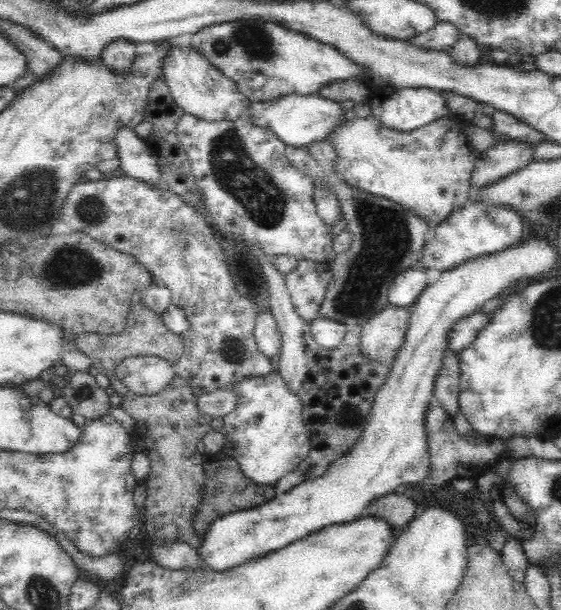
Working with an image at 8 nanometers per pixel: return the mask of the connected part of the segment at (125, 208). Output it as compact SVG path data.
M121 176L74 184L63 203L60 220L77 233L89 235L135 257L149 271L153 286L163 286L170 291L172 304L183 310L190 325L182 335L184 352L175 364L176 378L185 379L192 387L214 391L231 387L244 378L261 377L272 371L270 359L261 354L254 339L255 322L259 316L257 306L235 288L236 277L225 261L223 246L215 239L215 231L205 221L201 210L187 204L184 198L170 190Z

